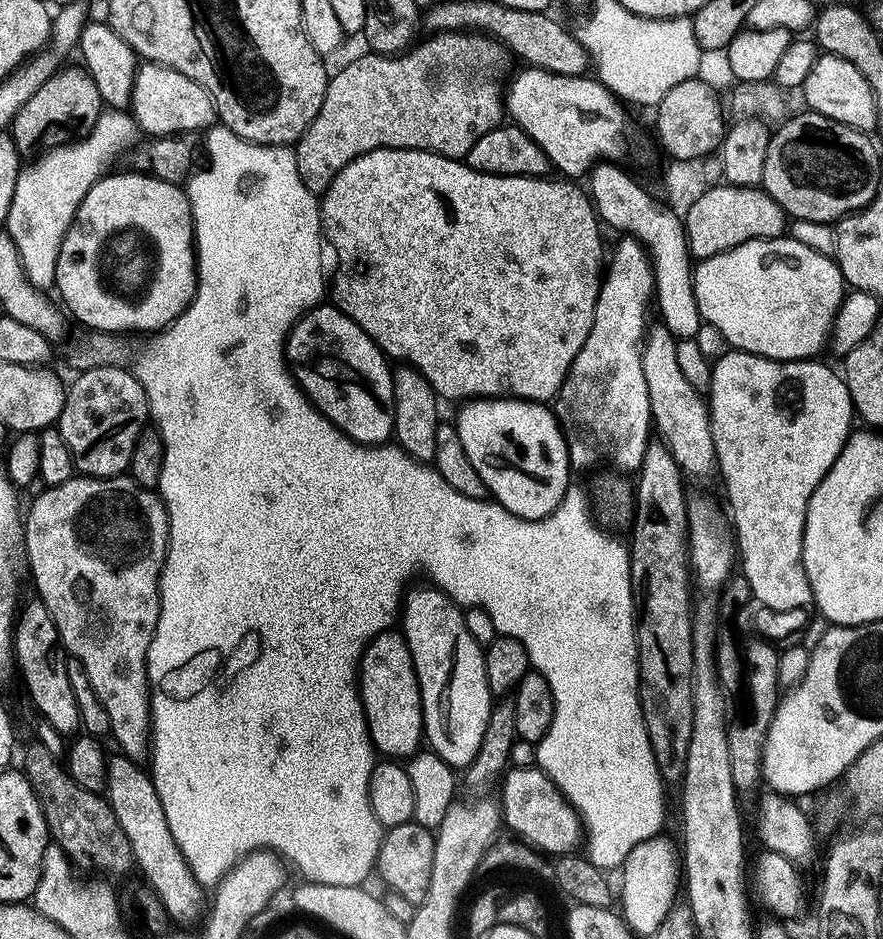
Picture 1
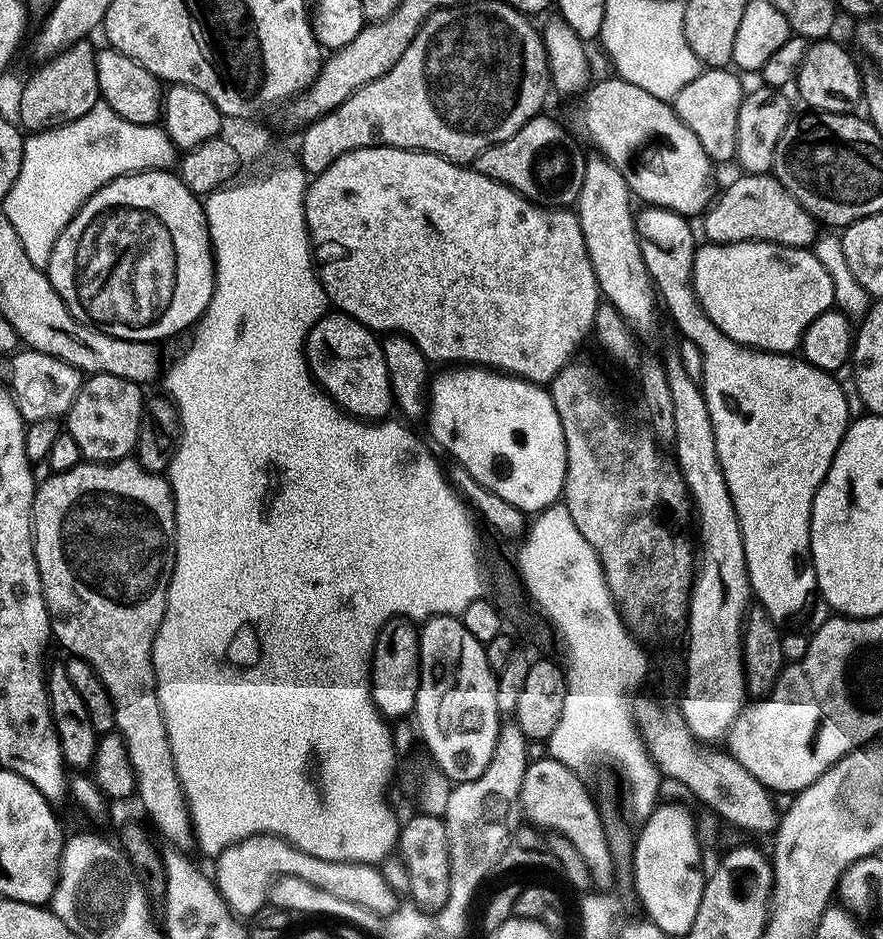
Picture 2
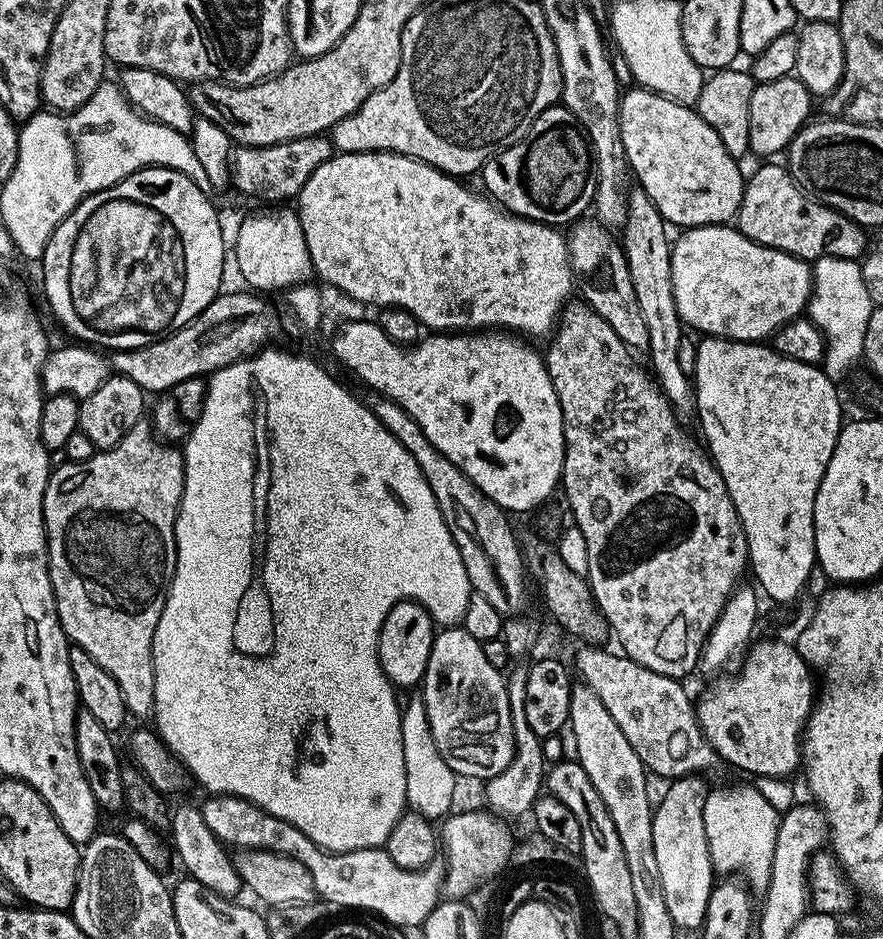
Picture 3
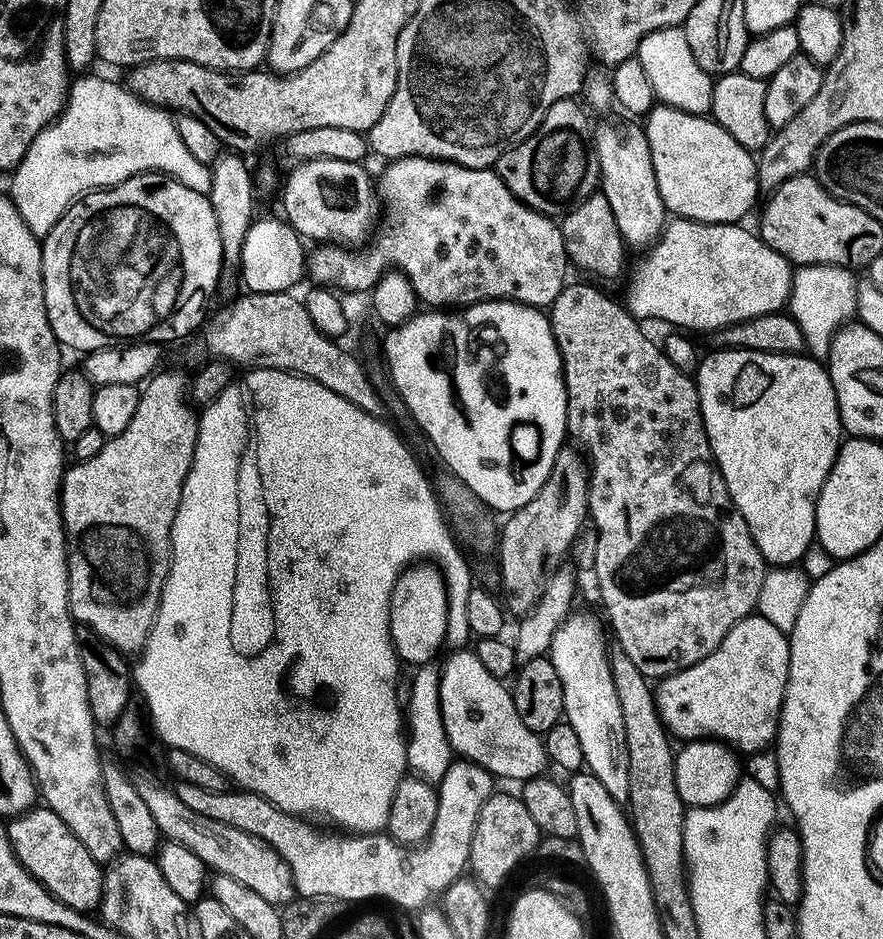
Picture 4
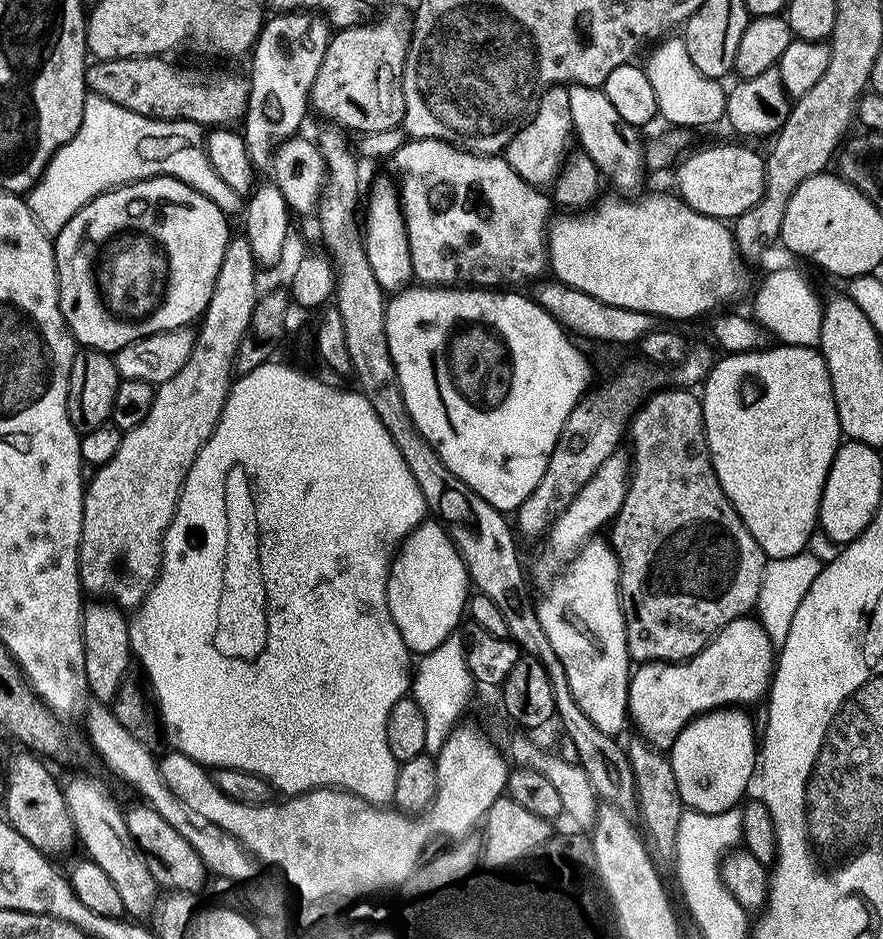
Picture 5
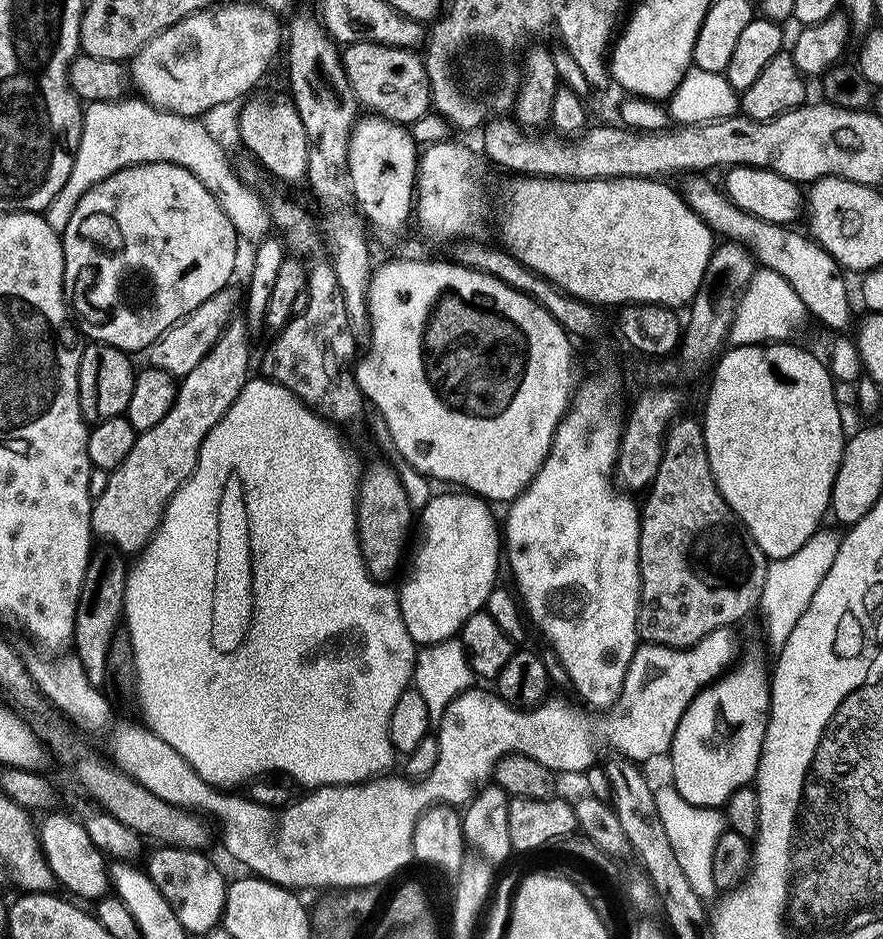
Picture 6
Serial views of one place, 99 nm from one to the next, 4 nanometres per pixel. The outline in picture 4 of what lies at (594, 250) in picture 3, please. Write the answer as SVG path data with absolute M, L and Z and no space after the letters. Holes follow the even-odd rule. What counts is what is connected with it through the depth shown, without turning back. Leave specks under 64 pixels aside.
M593 191L592 195L573 203L563 213L560 229L564 235L569 261L575 267L577 264L582 271L589 272L593 281L616 280L623 274L626 245L620 237L618 222L614 222L614 210L610 210L610 202L606 202L603 192Z

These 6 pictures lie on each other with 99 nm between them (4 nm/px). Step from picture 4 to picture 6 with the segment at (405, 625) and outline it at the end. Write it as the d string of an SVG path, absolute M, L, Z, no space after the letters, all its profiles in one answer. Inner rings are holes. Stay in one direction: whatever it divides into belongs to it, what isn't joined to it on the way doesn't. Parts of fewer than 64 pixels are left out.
M448 490L452 492L444 492L441 496L433 495L418 512L418 532L420 528L420 537L416 540L416 549L410 552L410 560L412 556L412 569L408 572L408 577L401 582L398 587L398 599L400 601L400 617L402 622L406 622L406 630L410 634L412 643L417 646L425 646L436 643L442 643L444 640L453 639L459 633L460 627L466 622L466 618L470 618L470 614L481 611L483 609L486 598L490 594L492 588L497 587L496 571L499 570L500 564L502 568L502 532L498 527L498 520L492 517L489 501L467 491L467 490Z

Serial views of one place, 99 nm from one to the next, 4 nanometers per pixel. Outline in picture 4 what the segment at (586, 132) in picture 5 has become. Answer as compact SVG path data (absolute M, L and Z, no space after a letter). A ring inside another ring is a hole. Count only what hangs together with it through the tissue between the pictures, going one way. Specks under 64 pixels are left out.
M600 124L595 125L594 128L594 164L598 169L598 180L600 176L600 184L598 184L599 191L603 192L606 202L610 202L610 210L614 210L614 222L618 222L618 230L620 231L620 237L623 238L625 245L631 246L632 244L636 248L641 250L647 249L649 246L656 243L660 238L660 233L663 232L666 223L666 209L662 202L662 194L658 190L658 178L654 178L654 162L650 158L650 146L648 145L648 139L644 133L643 127L636 126L636 128L623 128L620 124Z

